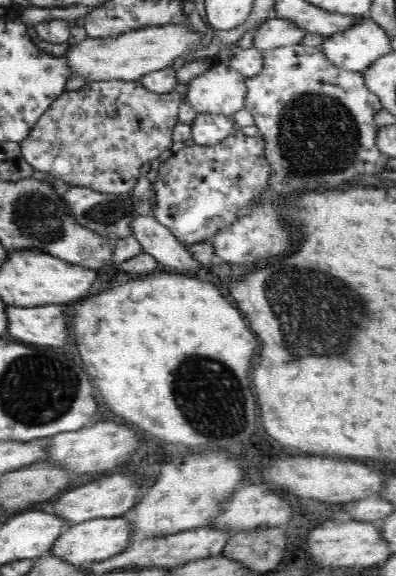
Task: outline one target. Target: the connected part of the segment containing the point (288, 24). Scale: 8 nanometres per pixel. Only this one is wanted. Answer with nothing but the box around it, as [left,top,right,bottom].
[254,17,307,49]

